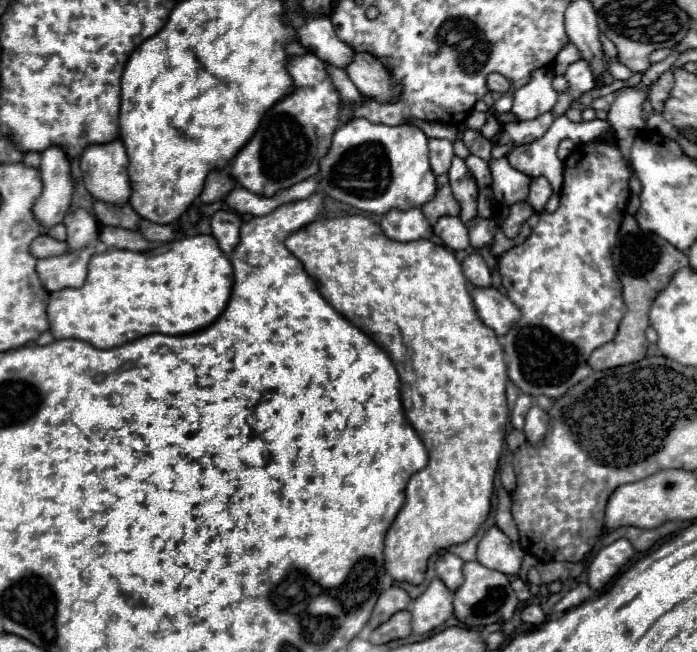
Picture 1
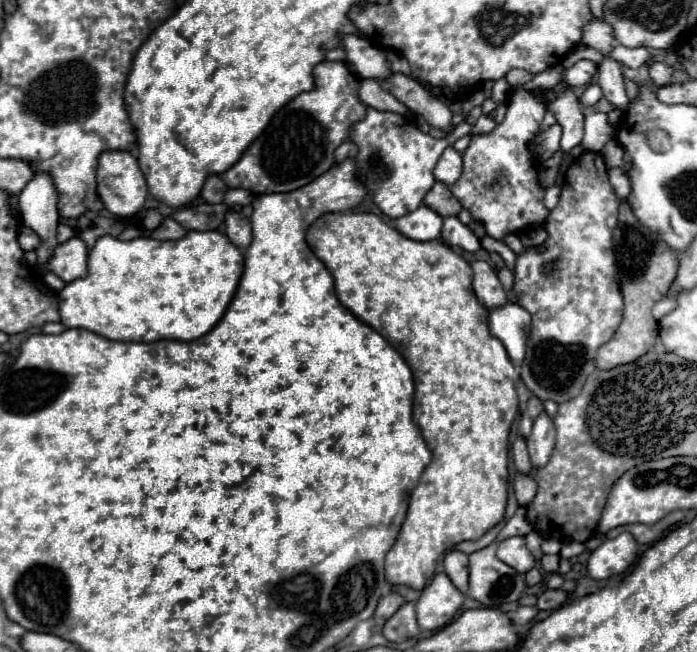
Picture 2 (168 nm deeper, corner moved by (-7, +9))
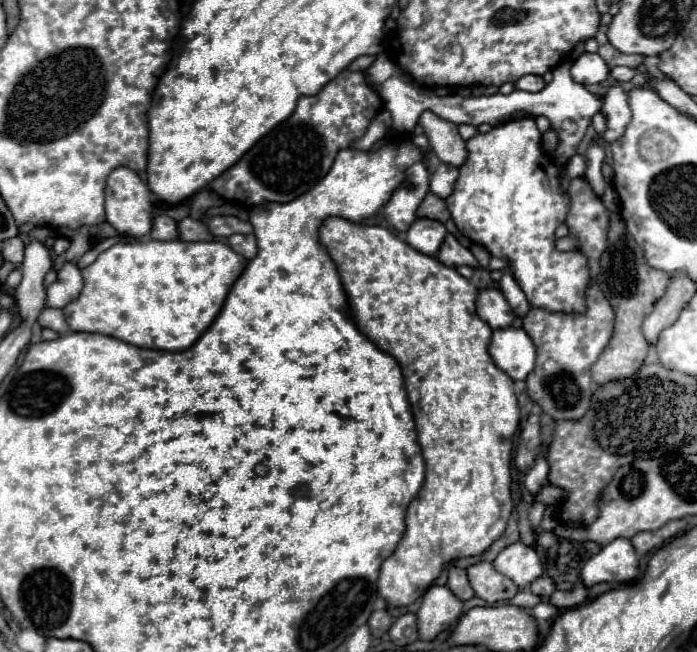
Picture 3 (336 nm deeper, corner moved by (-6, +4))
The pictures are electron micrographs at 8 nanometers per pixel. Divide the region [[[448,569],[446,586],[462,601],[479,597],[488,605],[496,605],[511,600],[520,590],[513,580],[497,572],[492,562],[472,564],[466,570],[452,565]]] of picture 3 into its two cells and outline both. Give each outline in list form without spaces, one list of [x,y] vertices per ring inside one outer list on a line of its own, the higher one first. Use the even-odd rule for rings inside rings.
[[[492,562],[472,564],[466,572],[476,597],[482,598],[488,605],[511,600],[520,590],[513,580],[497,572]]]
[[[452,565],[449,566],[448,569],[449,579],[446,586],[449,587],[449,590],[451,590],[451,592],[453,592],[453,594],[462,601],[476,597],[475,591],[471,588],[468,580],[466,570]]]

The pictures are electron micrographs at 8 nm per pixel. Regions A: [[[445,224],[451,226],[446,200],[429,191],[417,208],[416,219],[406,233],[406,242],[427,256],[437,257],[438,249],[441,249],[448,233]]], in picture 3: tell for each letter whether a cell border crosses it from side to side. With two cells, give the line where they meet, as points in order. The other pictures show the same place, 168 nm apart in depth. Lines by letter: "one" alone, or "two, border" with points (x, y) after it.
A: two, border (416, 219), (428, 217), (436, 219), (444, 225)

